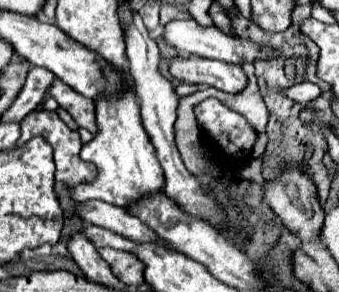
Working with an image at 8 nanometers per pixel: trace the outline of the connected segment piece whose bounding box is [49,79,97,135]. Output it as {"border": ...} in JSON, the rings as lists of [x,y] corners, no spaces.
{"border":[[[55,79],[49,95],[53,99],[59,101],[59,105],[63,109],[67,109],[71,113],[71,117],[77,121],[79,127],[85,127],[87,131],[91,131],[93,135],[97,133],[97,123],[95,123],[95,101],[87,99],[83,95],[79,95],[77,91],[73,91],[69,85],[61,83],[61,79]]]}

